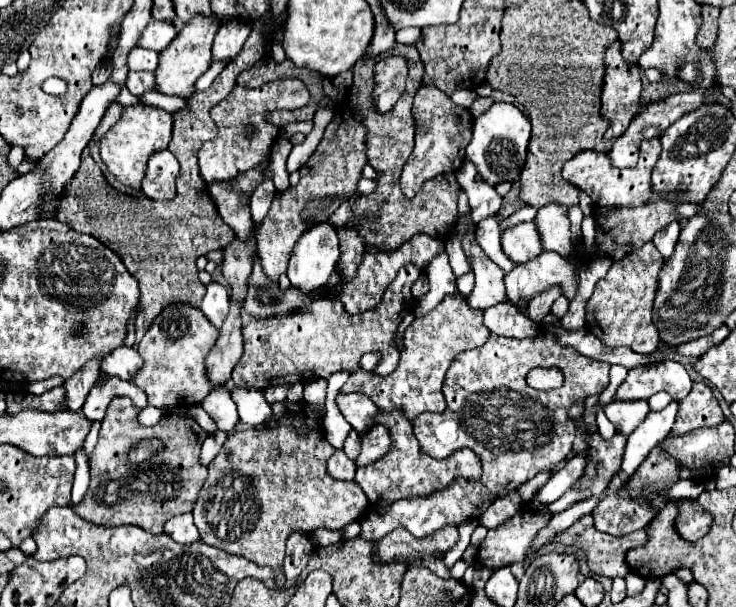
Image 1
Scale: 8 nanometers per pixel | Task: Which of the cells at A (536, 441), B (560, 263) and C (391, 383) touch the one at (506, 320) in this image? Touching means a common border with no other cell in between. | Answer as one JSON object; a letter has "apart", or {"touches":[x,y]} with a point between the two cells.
{"A":{"touches":[515,337]},"B":{"touches":[512,302]},"C":{"touches":[484,324]}}

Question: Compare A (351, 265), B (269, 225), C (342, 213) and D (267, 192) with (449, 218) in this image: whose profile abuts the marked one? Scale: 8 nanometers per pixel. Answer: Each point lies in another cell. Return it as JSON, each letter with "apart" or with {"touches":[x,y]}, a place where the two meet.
{"A":{"touches":[357,234]},"B":{"touches":[363,126]},"C":{"touches":[351,212]},"D":"apart"}

